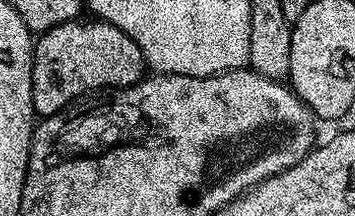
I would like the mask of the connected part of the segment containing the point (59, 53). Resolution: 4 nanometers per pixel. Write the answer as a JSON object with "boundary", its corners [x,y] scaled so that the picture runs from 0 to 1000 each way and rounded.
{"boundary":[[[225,83],[197,88],[101,167],[93,227],[93,509],[107,537],[152,532],[197,477],[287,412],[358,403],[386,384],[414,329],[414,296],[392,208],[324,116],[293,88],[254,83],[254,106],[228,106]]]}

